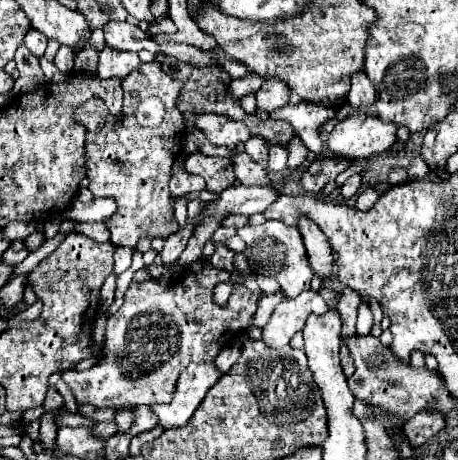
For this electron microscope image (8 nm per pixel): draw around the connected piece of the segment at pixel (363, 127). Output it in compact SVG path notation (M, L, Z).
M354 112L334 126L326 148L346 158L368 158L386 152L396 142L398 126L382 122L378 116Z

